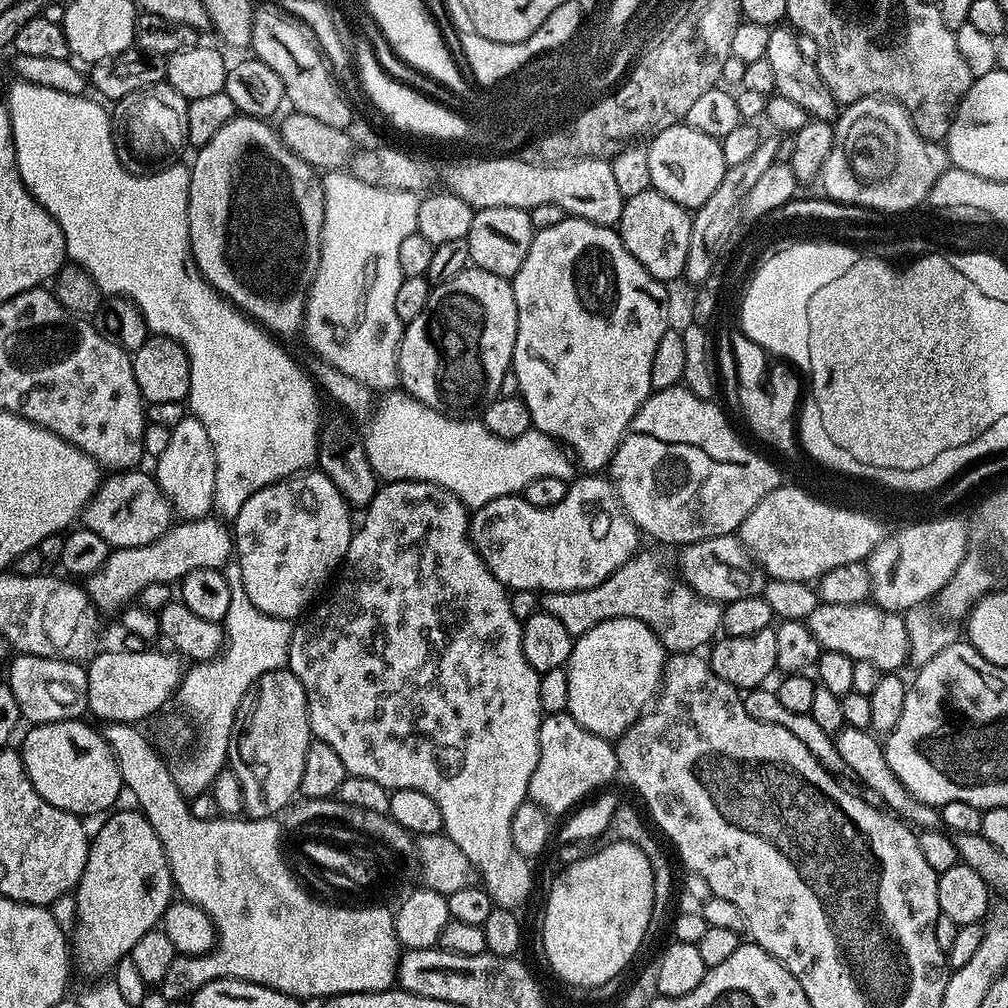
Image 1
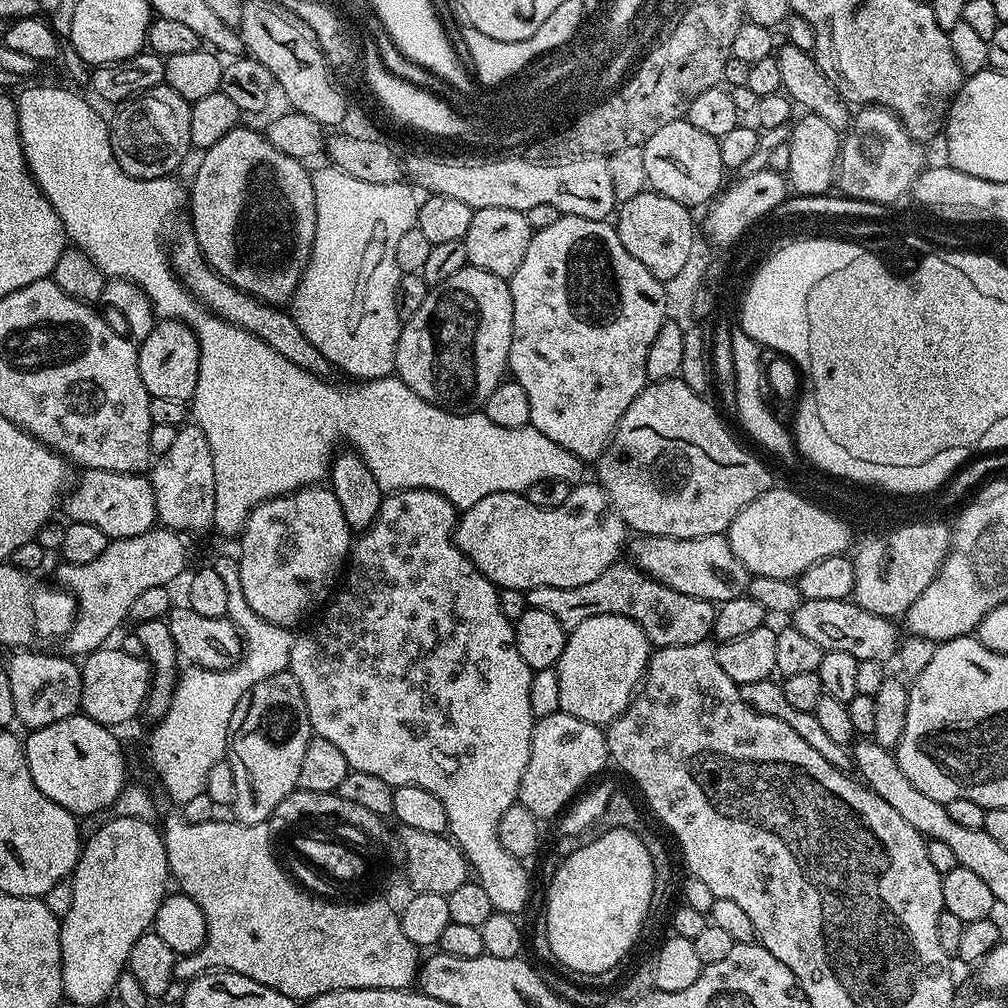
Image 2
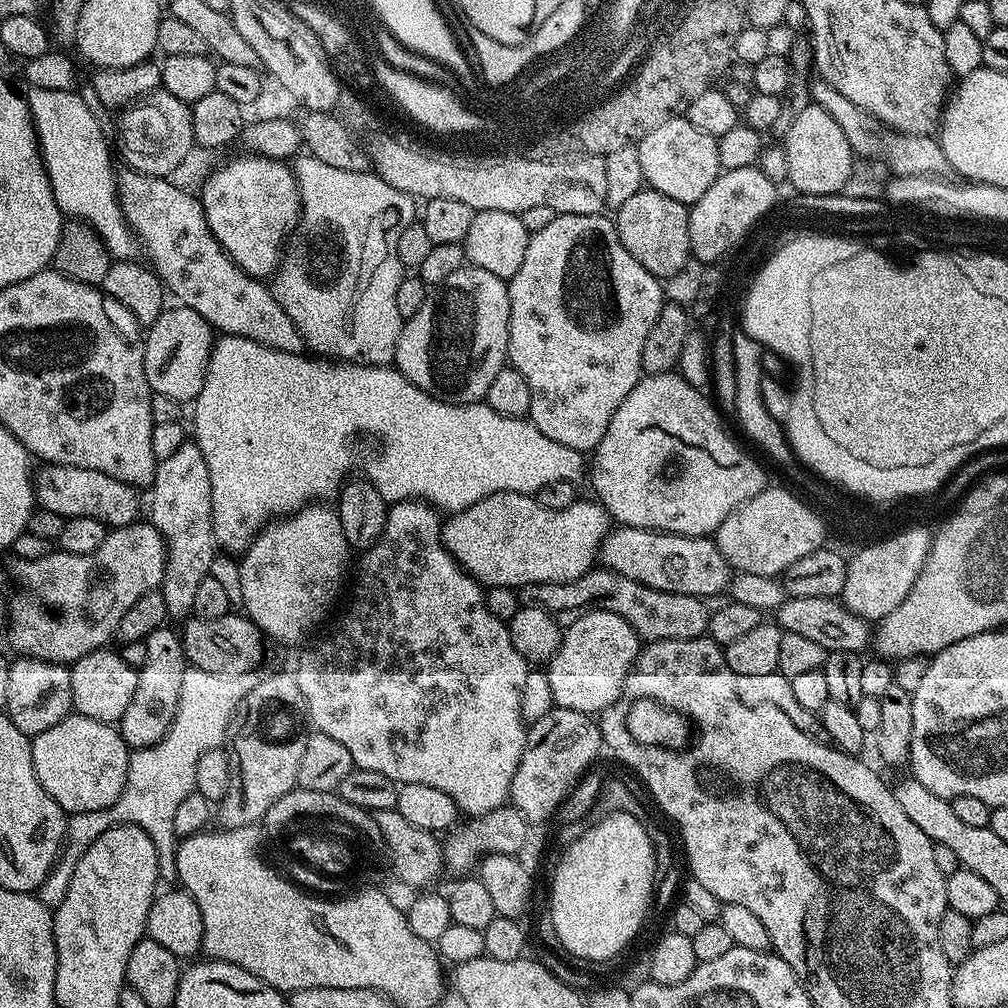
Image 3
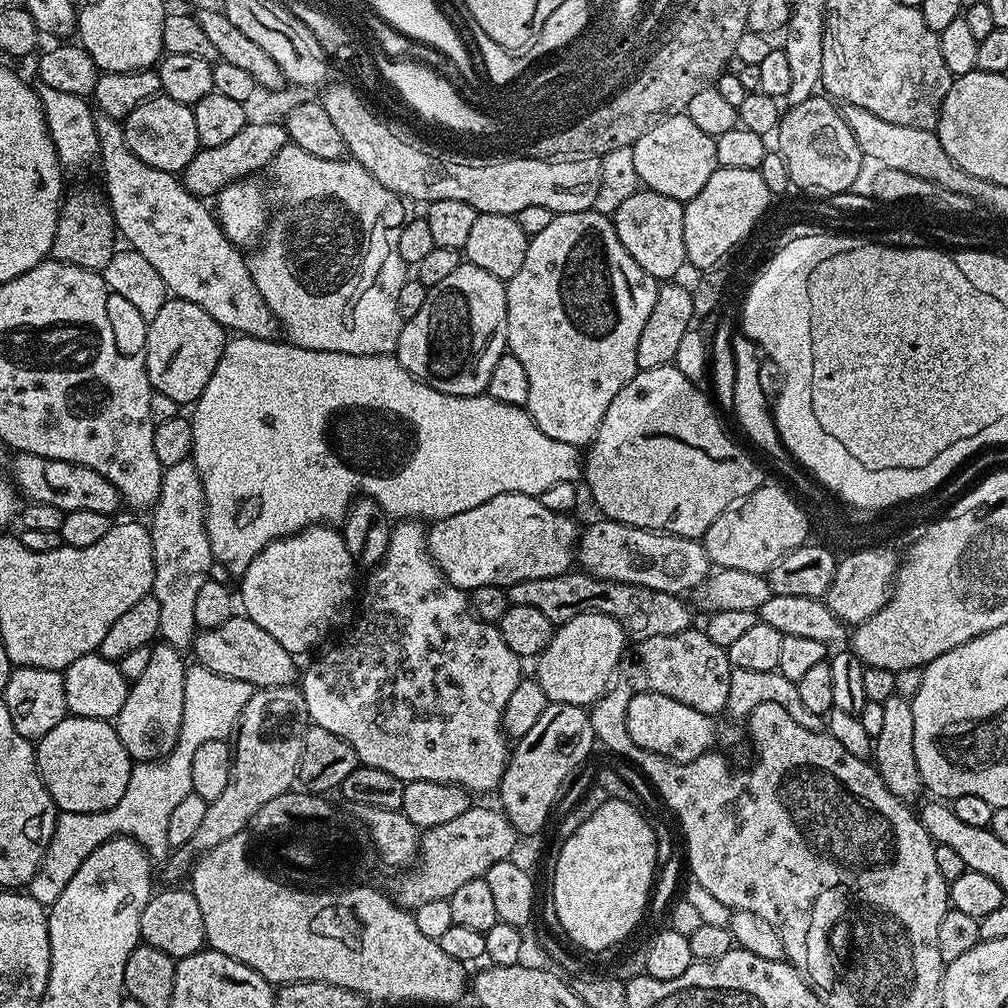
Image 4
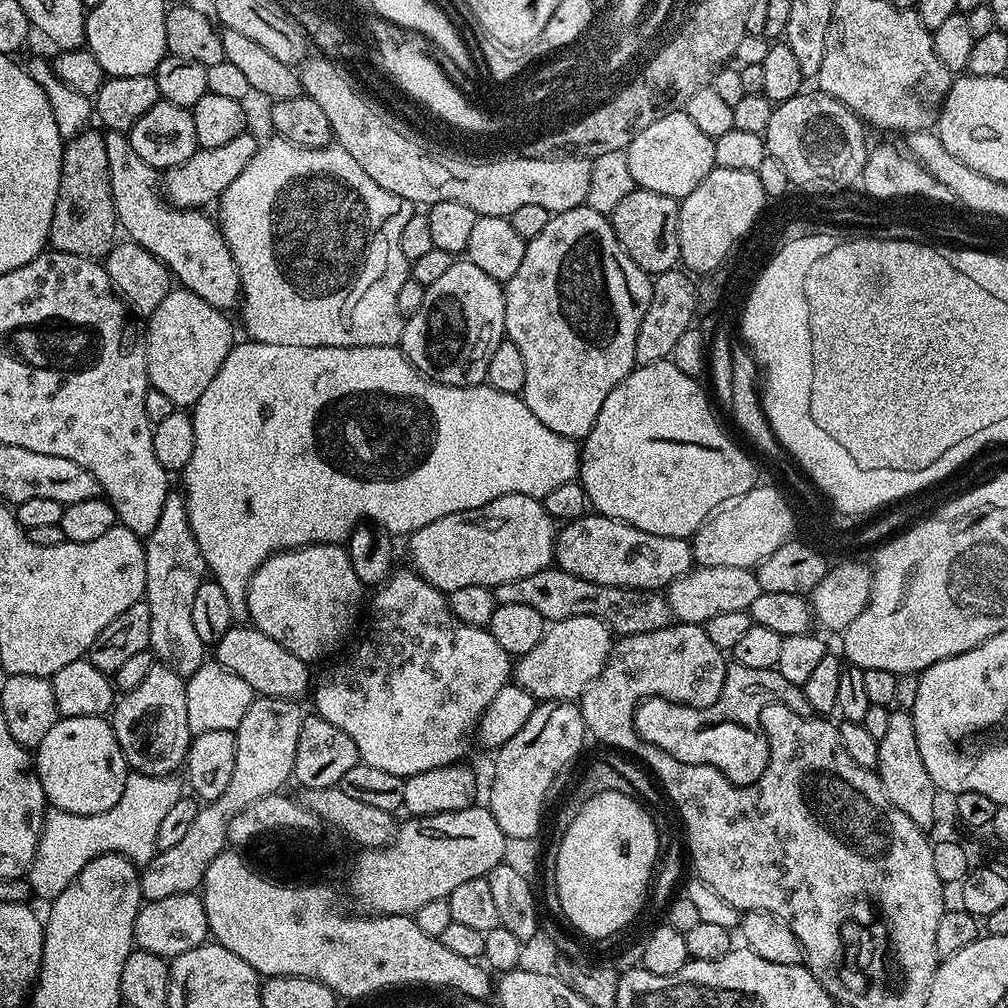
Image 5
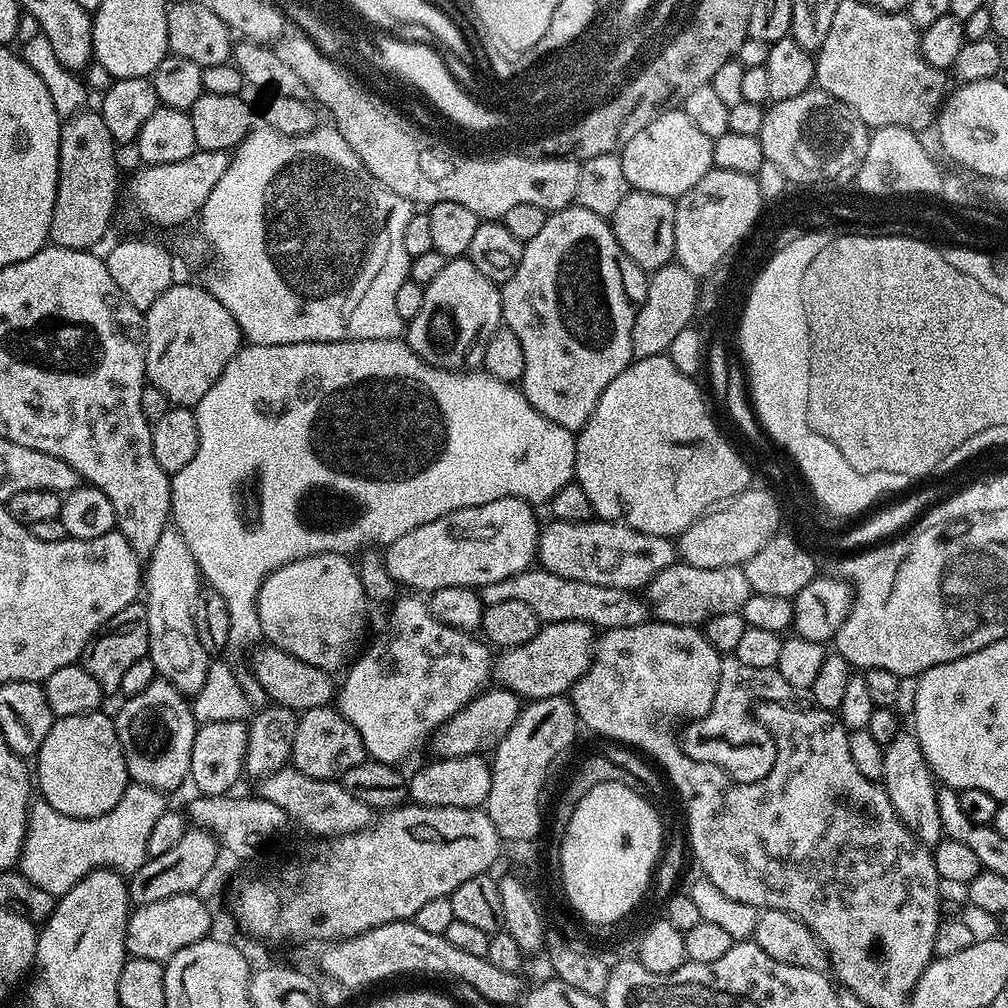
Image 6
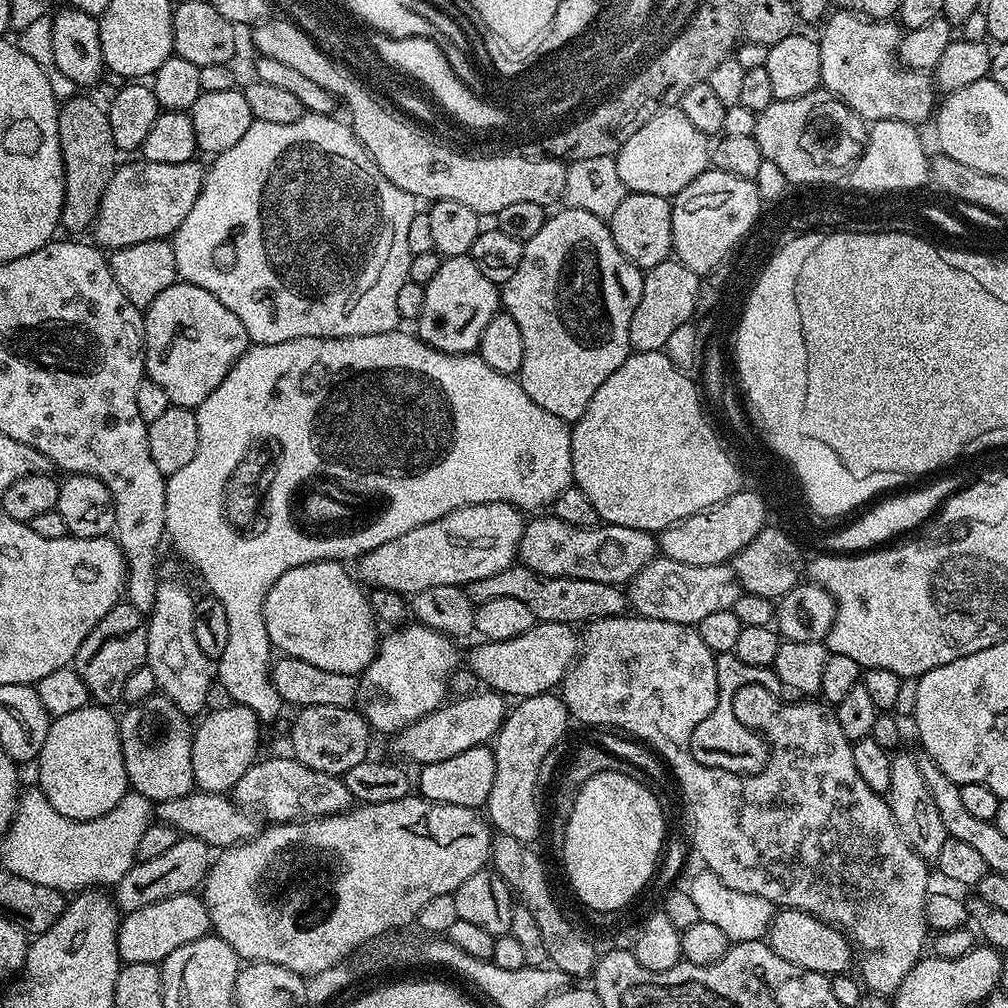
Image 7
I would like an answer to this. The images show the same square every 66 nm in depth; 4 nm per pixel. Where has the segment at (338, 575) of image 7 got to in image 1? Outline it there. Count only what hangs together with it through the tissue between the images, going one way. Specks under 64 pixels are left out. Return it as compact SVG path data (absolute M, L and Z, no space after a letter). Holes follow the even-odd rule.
M305 470L248 498L246 506L242 506L240 513L234 517L234 556L242 570L242 586L246 586L250 602L254 602L262 614L270 614L274 618L292 622L303 617L321 595L320 587L324 583L327 585L343 565L354 531L352 515L353 509L346 498L338 494L338 486L334 486L334 482L330 482L330 478L319 470Z

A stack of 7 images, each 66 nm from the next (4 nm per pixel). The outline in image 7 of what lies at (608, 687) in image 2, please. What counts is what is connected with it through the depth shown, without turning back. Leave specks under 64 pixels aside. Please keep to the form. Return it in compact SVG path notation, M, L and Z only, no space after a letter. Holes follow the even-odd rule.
M537 622L530 630L526 630L526 634L518 634L518 638L480 642L480 645L469 656L467 653L466 664L472 675L480 679L481 685L487 686L491 691L498 692L505 698L511 698L511 696L523 698L537 696L543 692L552 692L563 681L577 655L578 632L573 625L559 624L558 622Z

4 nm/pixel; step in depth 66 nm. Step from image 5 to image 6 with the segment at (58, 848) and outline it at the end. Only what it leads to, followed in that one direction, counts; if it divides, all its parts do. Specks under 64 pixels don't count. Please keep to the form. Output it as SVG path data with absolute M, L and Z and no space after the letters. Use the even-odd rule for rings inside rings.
M129 783L118 806L114 806L114 810L89 820L79 820L54 810L54 806L50 806L50 802L46 802L43 798L33 799L28 809L28 829L20 851L19 872L55 898L66 895L79 880L86 878L86 874L99 868L110 868L121 874L137 872L150 859L146 846L153 826L158 823L158 818L162 818L162 814L166 811L164 800L166 800L165 793L141 784Z

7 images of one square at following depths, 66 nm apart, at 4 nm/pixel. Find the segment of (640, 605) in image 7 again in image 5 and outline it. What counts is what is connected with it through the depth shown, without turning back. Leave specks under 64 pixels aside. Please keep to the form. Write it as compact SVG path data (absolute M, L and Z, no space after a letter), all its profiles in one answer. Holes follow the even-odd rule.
M696 566L691 572L668 585L666 599L668 608L679 623L703 626L707 620L718 614L727 614L733 610L747 612L754 598L758 598L760 591L760 583L753 569L738 566L714 566L713 568Z

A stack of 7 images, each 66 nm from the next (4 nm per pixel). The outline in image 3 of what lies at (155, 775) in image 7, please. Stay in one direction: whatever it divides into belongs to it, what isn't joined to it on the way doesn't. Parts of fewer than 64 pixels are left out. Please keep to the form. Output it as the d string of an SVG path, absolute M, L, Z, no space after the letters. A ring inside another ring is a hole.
M171 626L154 630L144 640L146 642L146 662L138 670L138 687L126 714L122 714L118 731L129 749L149 748L158 743L170 730L174 714L178 710L178 694L182 690L184 672L190 666L184 656L181 633Z

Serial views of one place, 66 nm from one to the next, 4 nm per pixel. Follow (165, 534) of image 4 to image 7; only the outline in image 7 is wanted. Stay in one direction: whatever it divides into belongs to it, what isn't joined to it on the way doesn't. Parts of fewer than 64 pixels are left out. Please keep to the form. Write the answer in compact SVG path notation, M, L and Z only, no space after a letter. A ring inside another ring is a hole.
M161 579L156 586L154 610L146 620L146 666L154 670L157 689L186 714L203 713L209 707L214 687L214 662L206 654L202 654L202 649L194 638L195 605L194 596L188 593L188 588L182 581Z

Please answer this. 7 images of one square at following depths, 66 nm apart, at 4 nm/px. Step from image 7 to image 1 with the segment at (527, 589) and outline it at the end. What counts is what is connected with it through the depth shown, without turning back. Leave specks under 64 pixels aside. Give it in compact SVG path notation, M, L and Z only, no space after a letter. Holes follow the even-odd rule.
M644 552L627 560L606 582L573 592L545 592L543 611L554 614L572 637L594 630L598 622L610 618L638 618L654 630L669 653L695 652L707 649L721 631L722 608L715 600L699 596L692 587L680 579L677 569L660 552Z

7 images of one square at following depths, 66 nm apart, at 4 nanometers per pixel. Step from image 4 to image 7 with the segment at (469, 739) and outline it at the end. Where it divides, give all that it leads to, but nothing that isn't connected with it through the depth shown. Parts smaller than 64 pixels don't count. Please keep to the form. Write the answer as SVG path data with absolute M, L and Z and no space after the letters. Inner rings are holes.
M405 623L391 629L388 637L379 641L376 657L362 674L363 683L376 697L362 708L362 715L373 733L395 734L408 724L418 722L426 714L445 703L450 684L444 679L461 667L462 652L456 649L457 641L441 632L430 630L425 624Z

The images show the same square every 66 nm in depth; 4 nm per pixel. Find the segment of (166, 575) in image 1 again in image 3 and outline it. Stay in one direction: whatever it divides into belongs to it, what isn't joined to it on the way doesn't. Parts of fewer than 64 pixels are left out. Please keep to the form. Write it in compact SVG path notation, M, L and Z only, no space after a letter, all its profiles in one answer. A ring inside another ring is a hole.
M137 522L111 529L94 554L53 550L46 554L46 558L13 559L10 576L15 583L16 580L20 583L21 592L11 597L6 619L12 623L8 632L12 635L13 646L20 651L17 653L24 658L71 666L78 658L105 647L108 639L113 639L118 622L122 622L122 614L126 614L142 594L155 592L163 585L167 557L164 535L151 522Z

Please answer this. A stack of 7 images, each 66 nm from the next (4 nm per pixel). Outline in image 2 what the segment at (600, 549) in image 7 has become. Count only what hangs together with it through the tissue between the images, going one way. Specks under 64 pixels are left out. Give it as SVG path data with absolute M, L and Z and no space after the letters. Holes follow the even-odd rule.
M710 534L706 538L693 540L637 535L627 541L626 556L647 576L670 586L670 590L690 594L699 600L711 600L717 606L730 598L745 595L750 588L750 573L742 562L738 562L724 534Z

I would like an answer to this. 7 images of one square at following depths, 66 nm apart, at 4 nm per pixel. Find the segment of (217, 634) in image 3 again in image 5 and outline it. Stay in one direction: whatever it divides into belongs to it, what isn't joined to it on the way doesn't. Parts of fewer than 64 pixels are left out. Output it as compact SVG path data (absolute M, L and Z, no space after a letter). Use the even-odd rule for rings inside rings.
M233 625L214 646L214 652L216 652L215 661L249 682L253 693L257 695L286 697L290 700L299 701L300 695L307 688L309 691L314 680L314 675L312 676L311 670L308 669L311 668L309 661L299 660L284 646L258 631L255 626Z

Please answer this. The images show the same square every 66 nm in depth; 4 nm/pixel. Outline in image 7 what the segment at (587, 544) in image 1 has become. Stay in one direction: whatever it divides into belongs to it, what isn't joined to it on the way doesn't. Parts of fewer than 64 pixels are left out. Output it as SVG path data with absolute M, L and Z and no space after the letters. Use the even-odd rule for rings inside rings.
M467 504L442 518L434 518L434 522L426 522L426 526L414 526L414 530L406 530L406 534L398 534L398 538L390 538L390 542L382 542L382 546L359 557L358 576L365 585L372 588L385 588L401 594L427 590L430 586L467 586L470 582L488 578L490 574L498 574L498 570L512 567L520 550L525 523L521 509L513 504Z

